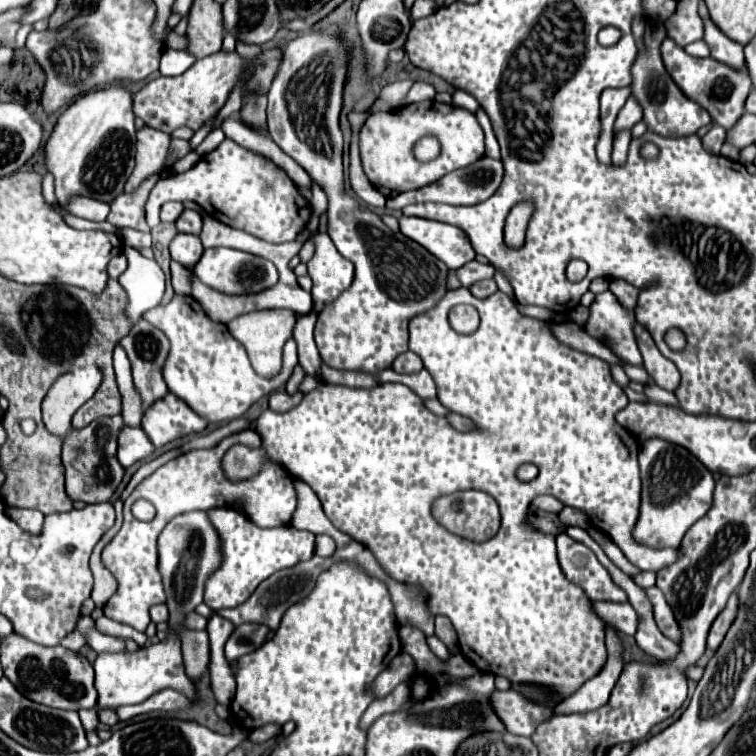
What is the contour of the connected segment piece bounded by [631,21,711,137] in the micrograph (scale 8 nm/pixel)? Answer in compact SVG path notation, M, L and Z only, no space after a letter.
M647 21L647 29L645 29L645 45L647 51L641 51L635 65L633 65L633 83L631 83L631 93L633 97L641 103L643 107L643 119L647 123L647 127L655 133L661 135L673 135L673 137L681 137L681 135L693 135L697 133L701 127L709 125L709 113L697 105L695 101L691 101L689 97L683 95L683 91L675 85L675 81L671 79L671 75L665 71L663 63L661 63L661 55L659 55L659 45L665 39L665 27L661 23L651 23Z

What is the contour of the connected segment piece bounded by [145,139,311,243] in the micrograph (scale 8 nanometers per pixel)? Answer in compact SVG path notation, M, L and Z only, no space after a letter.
M225 139L215 151L201 157L199 163L193 169L157 181L157 185L151 189L149 199L145 203L145 219L147 219L149 227L157 227L160 224L161 205L167 203L167 201L181 201L181 203L183 201L195 201L197 205L201 205L201 209L205 209L211 217L223 221L225 225L243 229L251 235L257 235L265 241L271 241L271 243L293 241L295 235L307 225L309 213L311 213L311 205L295 191L293 181L285 175L283 169L279 169L271 159L253 153L253 151L237 145L231 139Z

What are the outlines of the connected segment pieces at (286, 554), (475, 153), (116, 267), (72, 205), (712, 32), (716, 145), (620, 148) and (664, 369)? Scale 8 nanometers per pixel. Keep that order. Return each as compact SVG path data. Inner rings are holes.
M209 515L221 539L221 565L205 581L205 603L217 611L223 607L237 607L251 597L257 585L275 571L297 565L303 557L309 561L315 551L315 535L309 531L295 531L289 527L261 529L245 515Z
M421 101L395 109L393 113L371 115L359 133L359 149L363 171L369 181L385 197L395 197L403 191L429 185L449 171L479 161L485 155L485 137L471 111L455 105L443 105L439 101ZM425 135L435 135L441 141L441 155L431 163L419 163L413 157L413 145Z
M121 253L121 255L117 255L117 257L113 257L113 259L109 261L107 273L109 273L111 279L117 279L125 269L127 269L127 259L125 259L125 255Z
M73 197L65 207L69 213L89 219L89 221L105 221L109 215L109 205L101 201L93 201L89 197Z
M709 17L703 19L705 23L705 43L711 49L711 57L717 61L723 61L725 65L731 65L735 69L743 69L745 67L745 57L743 57L743 47L729 39Z
M715 124L702 138L703 147L713 154L719 154L724 143L726 131L723 127Z
M623 129L615 133L615 141L613 141L613 163L615 165L623 165L627 159L627 147L631 141L631 131Z
M635 323L635 339L637 339L639 351L643 355L643 367L647 369L651 379L659 387L663 387L667 391L675 391L677 385L679 385L679 379L681 379L679 371L675 369L675 363L665 359L659 353L659 349L657 349L655 341L651 339L649 331L643 325L639 325L639 323Z

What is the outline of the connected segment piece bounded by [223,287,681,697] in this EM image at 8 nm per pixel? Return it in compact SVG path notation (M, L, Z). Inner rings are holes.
M465 287L447 291L433 309L421 313L417 323L409 327L409 349L423 359L425 369L435 379L437 397L451 411L445 419L431 413L420 397L399 383L383 383L361 391L365 397L353 397L353 393L349 395L349 387L319 379L313 393L305 393L297 407L285 413L267 409L259 415L255 429L263 439L261 451L247 449L241 444L233 446L223 457L225 475L231 481L249 479L259 471L259 465L263 463L261 455L269 455L293 477L301 477L317 493L331 523L369 547L391 577L425 587L431 595L429 609L437 615L435 635L451 653L459 637L463 655L473 659L481 671L505 675L511 683L545 685L559 697L567 697L567 693L579 689L583 681L597 675L605 665L605 625L591 611L587 595L565 579L557 563L555 535L541 533L537 527L527 523L529 503L533 497L549 493L563 505L585 511L591 525L607 533L625 557L641 571L659 571L681 557L679 547L653 549L637 543L633 537L633 525L637 525L637 513L641 507L640 443L615 420L616 413L629 403L629 399L613 381L611 369L605 361L557 343L545 321L521 315L511 299L501 291L487 299L475 299ZM461 303L475 305L481 315L481 325L471 335L455 333L449 325L451 307ZM561 401L565 401L565 415L559 411L563 405ZM467 417L475 423L475 429ZM535 465L539 467L539 481L531 481L537 477ZM461 489L485 491L499 503L501 527L491 541L473 543L447 531L439 521L435 521L431 513L433 501Z

